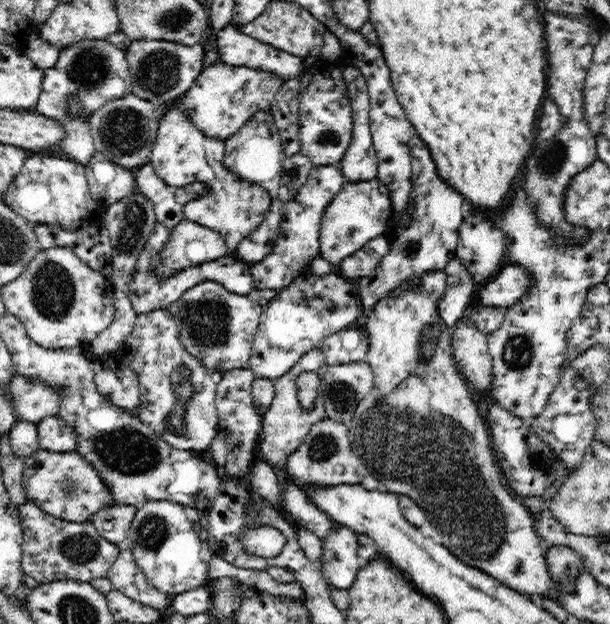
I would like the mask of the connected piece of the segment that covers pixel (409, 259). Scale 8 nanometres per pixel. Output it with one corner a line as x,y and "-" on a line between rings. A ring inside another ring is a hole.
415,134
410,140
412,166
412,194
414,197
411,226
396,233
390,243
390,251
383,256
373,272
354,281
357,294
363,308
373,308
389,292
399,288
403,282
415,282
425,272
439,270
443,272
447,264
456,258
456,246
459,240
459,228
462,226
463,202
450,184
437,174
435,161
429,147

